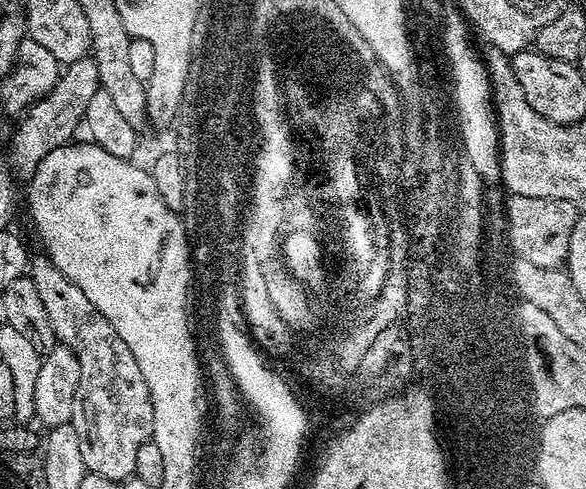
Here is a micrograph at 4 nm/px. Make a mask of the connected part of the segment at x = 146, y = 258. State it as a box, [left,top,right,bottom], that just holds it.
[28,144,207,473]

